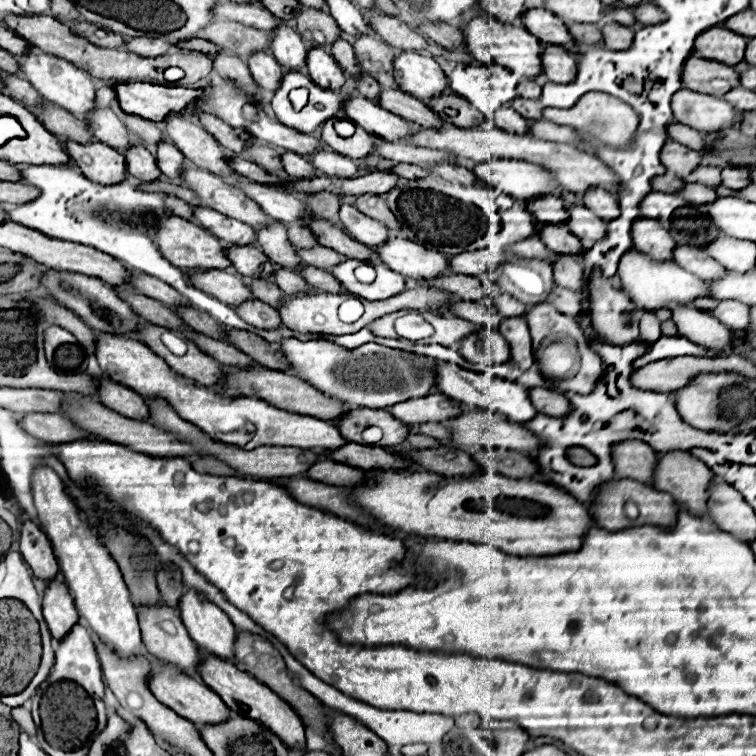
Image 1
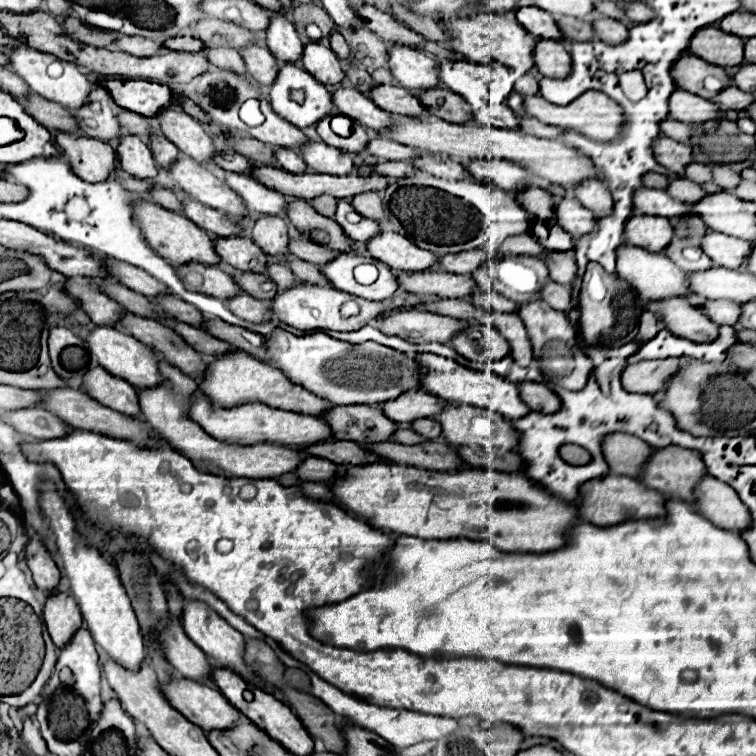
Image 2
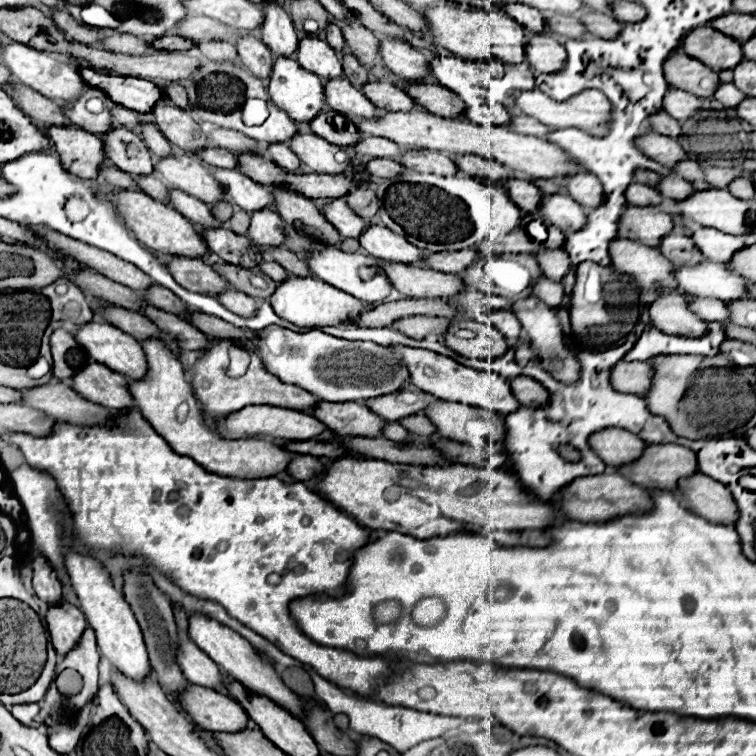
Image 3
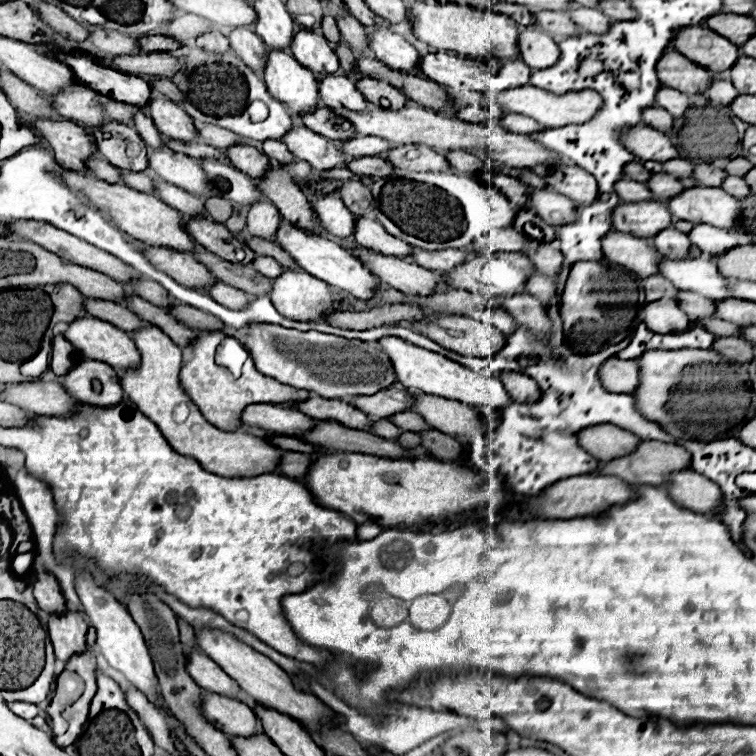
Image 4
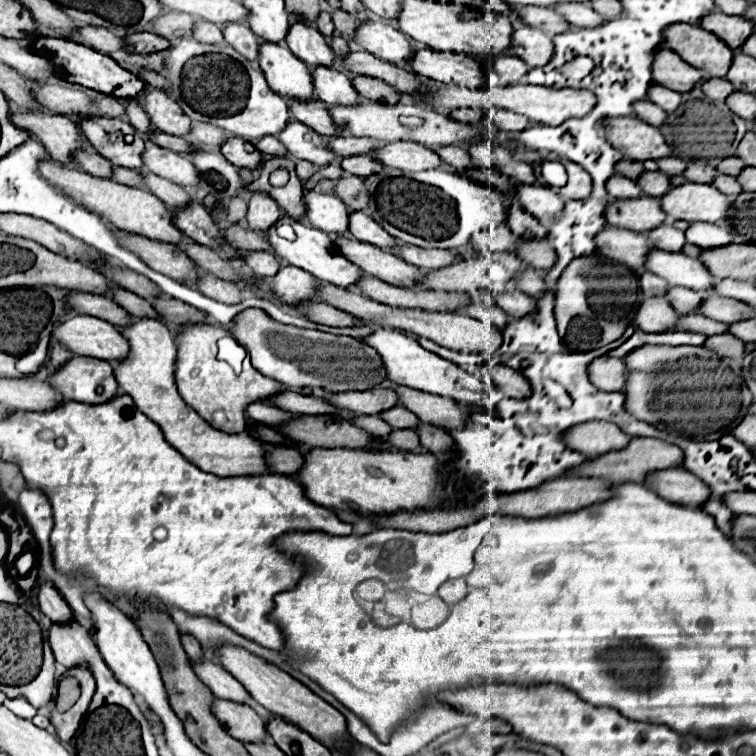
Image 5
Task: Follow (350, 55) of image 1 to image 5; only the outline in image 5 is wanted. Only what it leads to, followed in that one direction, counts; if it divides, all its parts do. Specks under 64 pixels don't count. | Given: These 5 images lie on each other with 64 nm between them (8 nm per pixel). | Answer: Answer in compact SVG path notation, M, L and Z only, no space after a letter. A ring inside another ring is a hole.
M320 12L320 14L318 14L316 26L318 26L318 30L320 30L320 32L322 32L326 38L330 38L330 34L334 32L334 26L332 26L332 18L330 18L330 14L328 14L328 12Z

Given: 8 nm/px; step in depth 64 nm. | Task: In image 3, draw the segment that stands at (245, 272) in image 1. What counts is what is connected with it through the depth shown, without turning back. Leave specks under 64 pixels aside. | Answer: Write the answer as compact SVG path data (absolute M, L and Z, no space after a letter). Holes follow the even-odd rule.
M204 228L200 234L208 250L218 254L228 264L256 268L258 262L262 262L262 254L258 254L258 248L252 246L246 236L234 234L226 228Z

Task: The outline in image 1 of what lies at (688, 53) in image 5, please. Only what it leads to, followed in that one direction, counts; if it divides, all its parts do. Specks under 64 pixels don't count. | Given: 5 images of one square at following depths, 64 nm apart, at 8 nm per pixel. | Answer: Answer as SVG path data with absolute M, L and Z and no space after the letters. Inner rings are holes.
M710 28L696 38L694 54L704 60L714 60L714 62L734 66L744 60L746 42L748 42L746 38L738 34L730 34L730 30Z

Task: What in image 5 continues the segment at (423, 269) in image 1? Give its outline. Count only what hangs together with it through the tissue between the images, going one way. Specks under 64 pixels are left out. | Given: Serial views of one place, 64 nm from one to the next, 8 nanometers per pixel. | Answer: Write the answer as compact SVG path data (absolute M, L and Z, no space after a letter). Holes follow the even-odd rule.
M360 210L350 214L348 230L350 230L350 234L354 238L358 238L362 242L370 242L370 244L374 244L378 248L384 248L384 246L396 248L398 246L398 242L394 238L390 238L390 234L386 234L386 230L382 230L382 226L378 226L370 216L366 216Z

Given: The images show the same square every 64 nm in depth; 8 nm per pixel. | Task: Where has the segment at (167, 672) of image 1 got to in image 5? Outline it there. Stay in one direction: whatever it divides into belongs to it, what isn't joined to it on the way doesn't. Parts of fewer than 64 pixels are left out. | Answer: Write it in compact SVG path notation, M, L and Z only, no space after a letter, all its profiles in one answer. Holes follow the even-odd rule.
M214 700L214 714L218 720L226 726L228 734L232 738L238 738L242 742L264 742L268 736L266 722L246 704L236 704L230 700Z

